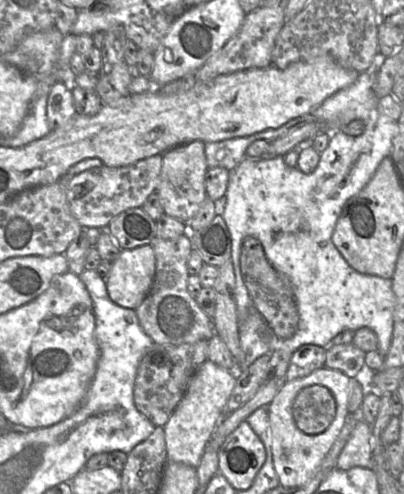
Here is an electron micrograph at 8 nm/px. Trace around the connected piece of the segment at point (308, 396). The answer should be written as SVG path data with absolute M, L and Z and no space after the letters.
M314 385L297 395L292 408L297 428L307 436L321 435L333 422L336 402L325 387Z

